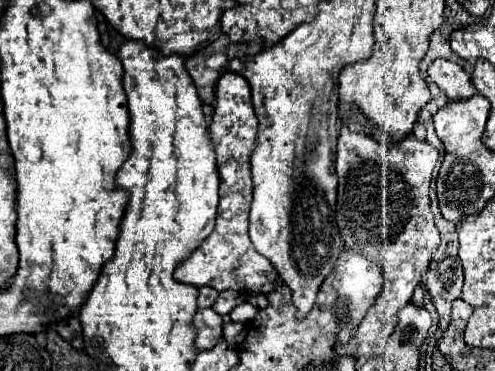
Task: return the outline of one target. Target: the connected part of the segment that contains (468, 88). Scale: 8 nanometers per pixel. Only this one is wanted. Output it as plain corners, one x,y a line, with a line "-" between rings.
436,58
430,66
428,66
428,74
430,78
438,84
438,88
442,88
446,92
446,96
450,100
462,100
462,98
470,98
476,94
472,82
470,82
470,74
444,58

